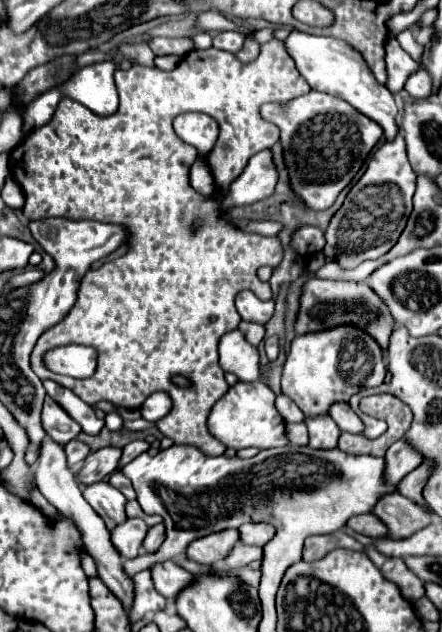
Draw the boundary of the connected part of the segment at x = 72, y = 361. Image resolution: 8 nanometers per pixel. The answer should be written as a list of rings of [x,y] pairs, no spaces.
[[[67,346],[47,354],[47,368],[55,374],[65,374],[73,378],[87,378],[95,372],[95,350],[89,346]]]

